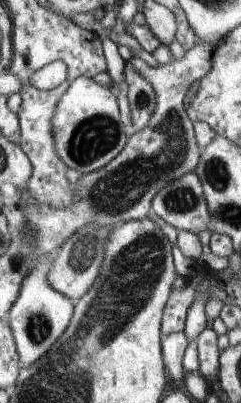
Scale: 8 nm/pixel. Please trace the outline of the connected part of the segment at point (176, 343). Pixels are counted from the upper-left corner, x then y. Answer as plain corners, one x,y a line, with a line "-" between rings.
184,331
162,337
162,355
164,355
166,373
168,373
169,379
174,381
185,379
187,371
183,362
189,344
190,341
188,341

